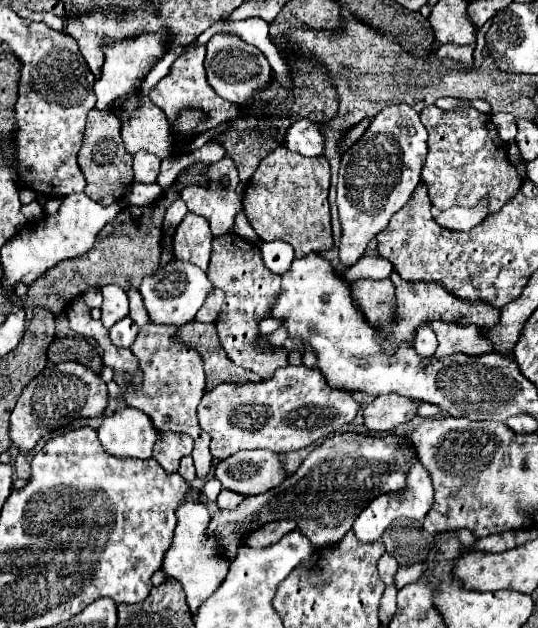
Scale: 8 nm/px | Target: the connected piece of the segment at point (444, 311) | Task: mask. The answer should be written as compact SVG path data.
M391 273L389 277L395 285L395 317L399 317L399 321L395 321L395 325L391 329L379 329L377 333L379 337L391 337L391 341L407 341L407 345L413 345L413 337L417 333L419 327L423 327L425 323L431 323L435 319L439 321L447 321L447 323L457 323L457 325L477 325L477 327L493 327L499 321L499 309L483 303L483 301L459 301L457 297L453 297L445 287L441 285L433 285L433 283L409 283L403 281L397 273Z

